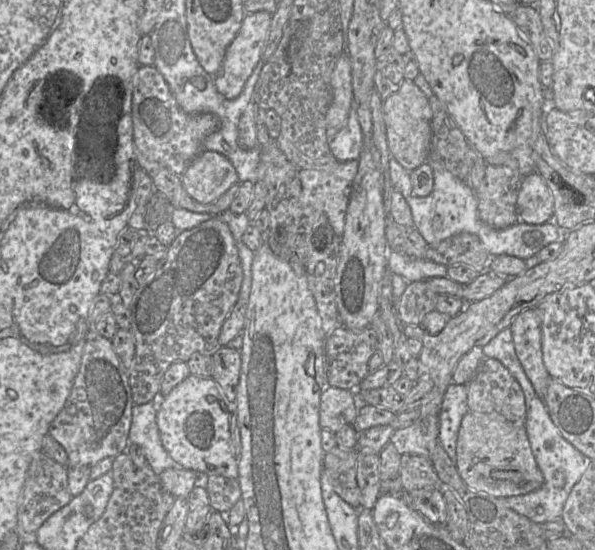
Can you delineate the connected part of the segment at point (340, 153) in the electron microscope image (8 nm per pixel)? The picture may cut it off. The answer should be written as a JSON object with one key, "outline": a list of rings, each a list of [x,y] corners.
{"outline":[[[352,99],[346,125],[329,141],[329,149],[338,161],[358,160],[364,147],[364,138]]]}

